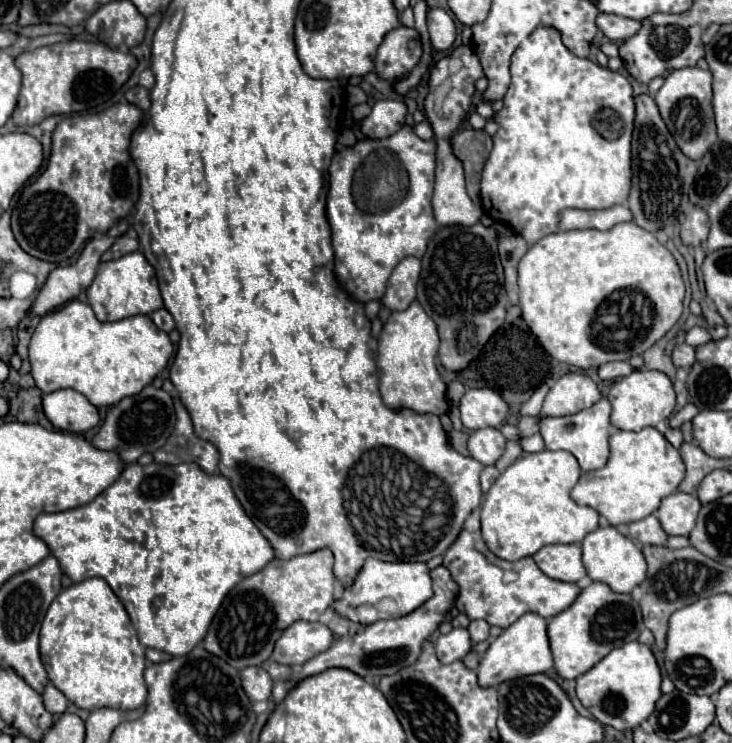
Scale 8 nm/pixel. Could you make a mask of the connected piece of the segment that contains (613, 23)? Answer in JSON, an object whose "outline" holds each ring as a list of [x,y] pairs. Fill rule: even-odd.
{"outline":[[[598,13],[596,25],[610,41],[624,41],[640,29],[640,21],[618,17],[618,15],[608,15],[608,13]]]}

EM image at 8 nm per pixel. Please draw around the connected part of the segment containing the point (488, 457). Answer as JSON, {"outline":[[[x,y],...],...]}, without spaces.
{"outline":[[[496,427],[478,429],[468,439],[470,455],[484,465],[494,465],[504,453],[504,447],[506,447],[506,437]]]}

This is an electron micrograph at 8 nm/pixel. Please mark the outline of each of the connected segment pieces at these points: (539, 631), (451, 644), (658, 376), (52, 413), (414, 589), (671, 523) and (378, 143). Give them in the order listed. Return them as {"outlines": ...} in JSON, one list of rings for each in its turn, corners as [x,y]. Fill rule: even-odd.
{"outlines":[[[[526,613],[518,621],[514,621],[508,629],[502,631],[500,637],[496,637],[488,651],[482,655],[482,661],[478,665],[478,681],[482,687],[498,687],[502,681],[510,681],[524,675],[534,673],[546,673],[554,661],[548,645],[546,635],[546,619],[538,613]]],[[[452,629],[446,635],[440,635],[436,641],[436,655],[442,663],[452,663],[462,659],[472,649],[472,639],[468,629]]],[[[640,369],[628,377],[618,379],[608,393],[608,401],[612,403],[610,421],[616,429],[640,431],[644,427],[656,427],[660,421],[664,421],[672,415],[672,411],[676,407],[676,393],[674,393],[672,381],[664,373]]],[[[58,389],[42,395],[42,409],[46,419],[62,431],[84,433],[100,423],[96,407],[74,389]]],[[[368,559],[364,563],[364,569],[358,573],[352,589],[346,589],[344,593],[346,597],[334,603],[334,609],[338,611],[338,615],[348,617],[362,625],[370,625],[378,619],[388,619],[388,617],[404,617],[434,595],[426,563],[384,563],[378,559]],[[384,599],[394,601],[392,609],[386,609],[382,605]]],[[[676,491],[662,499],[656,517],[668,535],[688,535],[694,529],[700,507],[702,505],[696,495]]],[[[408,125],[386,139],[362,139],[334,155],[326,217],[332,229],[336,277],[352,299],[360,303],[382,299],[394,267],[408,255],[420,259],[426,253],[430,233],[436,231],[430,205],[434,169],[436,141],[420,139]]]]}

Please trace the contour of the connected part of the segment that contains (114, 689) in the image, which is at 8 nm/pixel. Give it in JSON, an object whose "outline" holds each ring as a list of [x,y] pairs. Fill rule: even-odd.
{"outline":[[[92,577],[64,589],[48,607],[40,629],[40,657],[52,685],[80,709],[138,709],[146,703],[144,657],[136,629],[110,585]]]}

